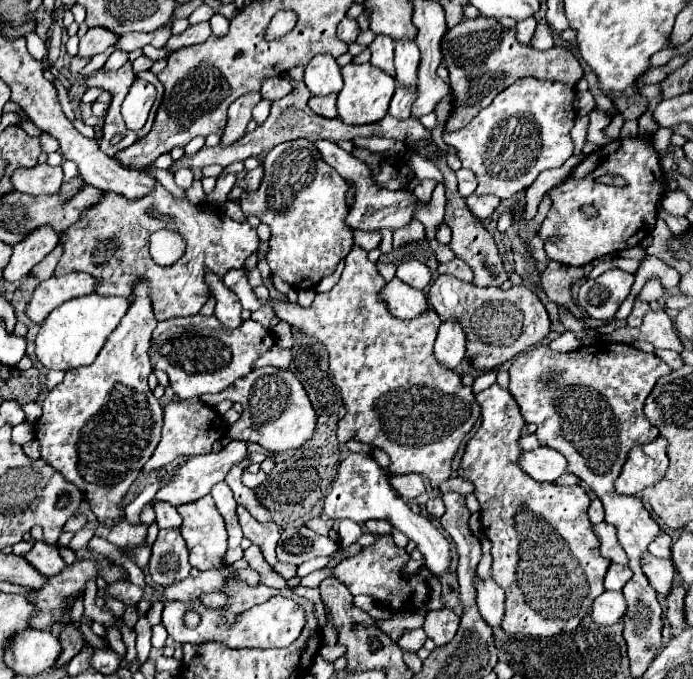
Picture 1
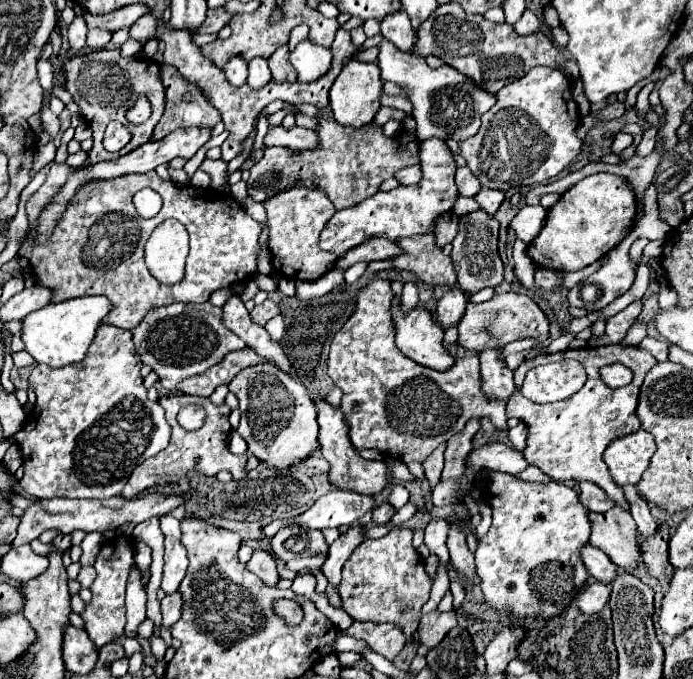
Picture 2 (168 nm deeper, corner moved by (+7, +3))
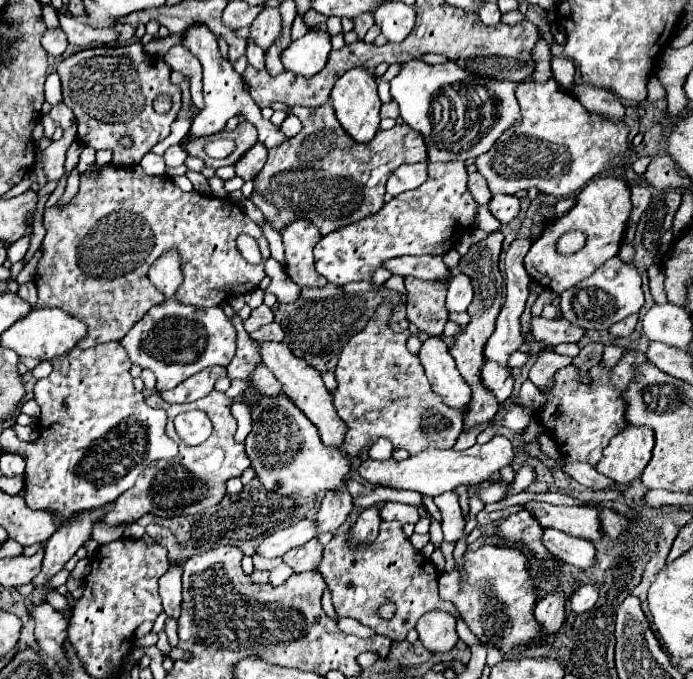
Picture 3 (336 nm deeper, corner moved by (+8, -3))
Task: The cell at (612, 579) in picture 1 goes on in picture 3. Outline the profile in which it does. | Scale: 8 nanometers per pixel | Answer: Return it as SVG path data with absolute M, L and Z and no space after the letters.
M544 529L544 547L560 561L578 569L588 569L594 563L594 545L556 529Z

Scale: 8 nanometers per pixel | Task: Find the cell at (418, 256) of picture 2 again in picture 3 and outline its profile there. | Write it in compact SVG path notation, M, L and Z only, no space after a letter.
M406 277L404 281L408 289L408 321L430 337L440 337L448 321L448 311L444 307L446 285L438 281L422 281L416 277Z

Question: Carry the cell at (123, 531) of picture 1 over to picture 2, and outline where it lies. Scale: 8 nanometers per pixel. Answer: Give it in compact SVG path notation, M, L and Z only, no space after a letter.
M137 567L131 569L129 581L127 581L127 625L125 625L125 635L133 637L137 633L139 623L145 619L145 589L141 585L141 573Z

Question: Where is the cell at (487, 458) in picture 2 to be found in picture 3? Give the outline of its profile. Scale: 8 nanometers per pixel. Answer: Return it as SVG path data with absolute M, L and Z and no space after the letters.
M496 435L490 443L474 445L474 447L464 449L464 451L428 449L428 451L420 451L418 455L412 455L404 461L396 461L392 457L386 459L386 461L366 459L358 467L358 473L364 481L368 481L372 485L394 487L394 489L410 489L410 491L416 491L420 495L432 495L434 497L434 495L446 493L446 491L454 491L454 487L458 487L462 483L476 485L480 481L486 481L486 479L490 479L490 475L494 471L500 471L504 465L510 465L512 459L514 459L512 443L506 437Z

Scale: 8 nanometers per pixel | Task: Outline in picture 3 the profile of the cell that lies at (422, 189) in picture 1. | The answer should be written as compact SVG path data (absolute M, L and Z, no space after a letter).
M412 163L412 165L400 165L392 175L388 177L388 193L400 195L408 189L420 187L426 181L426 165L428 163Z

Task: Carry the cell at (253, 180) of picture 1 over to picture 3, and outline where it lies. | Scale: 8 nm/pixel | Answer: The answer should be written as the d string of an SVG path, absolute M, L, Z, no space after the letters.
M330 103L308 109L308 107L292 107L290 113L294 113L304 129L288 139L288 143L280 147L272 147L268 151L268 161L264 169L254 179L254 193L250 201L264 213L266 221L282 233L288 223L296 219L308 219L312 225L318 227L322 235L328 235L330 231L336 231L344 225L356 223L360 219L366 219L374 213L378 213L384 207L384 193L386 193L386 179L388 175L402 163L420 163L426 161L426 145L424 137L410 129L408 125L396 125L390 131L378 131L376 137L370 143L356 143L338 123L334 109Z

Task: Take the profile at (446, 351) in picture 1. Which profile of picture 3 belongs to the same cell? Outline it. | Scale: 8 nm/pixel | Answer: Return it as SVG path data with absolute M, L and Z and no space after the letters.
M456 271L450 285L448 285L448 297L446 297L446 309L448 311L466 311L466 307L472 303L472 297L474 297L474 287L472 287L472 281Z

